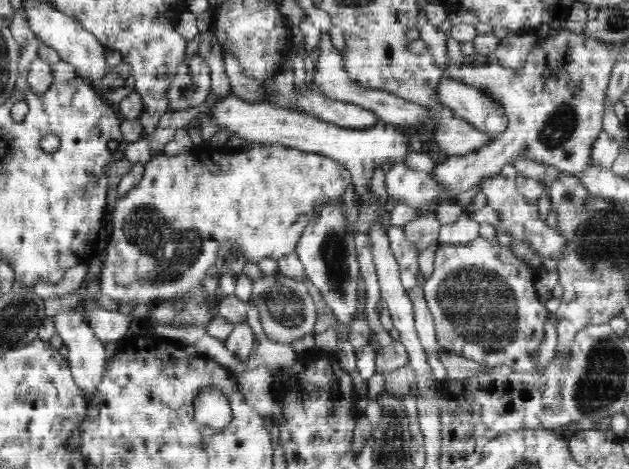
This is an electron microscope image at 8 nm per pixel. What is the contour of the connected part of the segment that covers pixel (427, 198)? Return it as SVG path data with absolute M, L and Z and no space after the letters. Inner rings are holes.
M393 164L392 170L385 174L386 192L390 206L402 203L412 208L419 208L430 204L438 198L445 188L438 188L433 172L416 171L400 168L400 164Z

